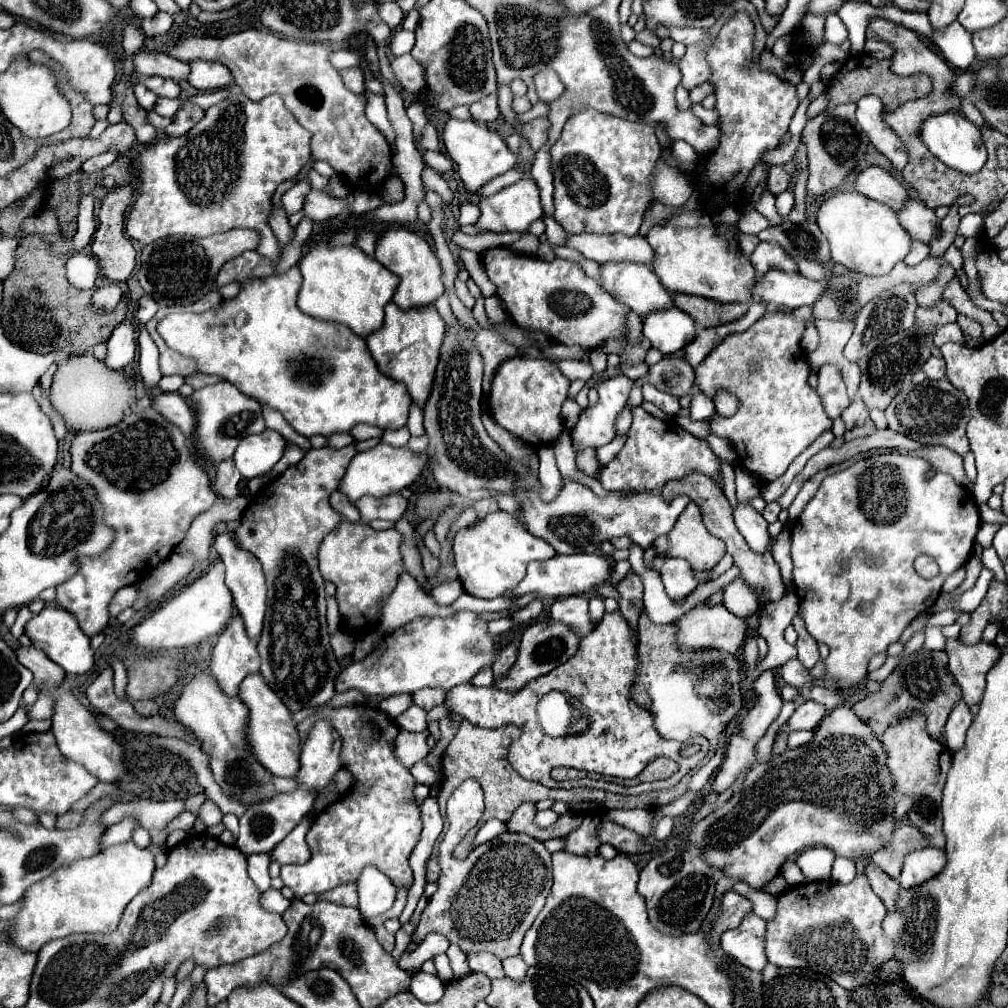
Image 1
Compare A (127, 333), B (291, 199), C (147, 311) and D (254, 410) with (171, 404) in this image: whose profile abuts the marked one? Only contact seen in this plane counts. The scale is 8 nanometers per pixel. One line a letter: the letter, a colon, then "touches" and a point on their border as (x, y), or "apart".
A: apart
B: apart
C: apart
D: touches (194, 416)

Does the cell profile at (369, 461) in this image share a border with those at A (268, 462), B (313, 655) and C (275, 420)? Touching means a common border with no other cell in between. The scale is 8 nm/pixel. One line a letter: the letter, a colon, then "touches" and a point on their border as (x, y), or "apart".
A: apart
B: touches (345, 470)
C: apart

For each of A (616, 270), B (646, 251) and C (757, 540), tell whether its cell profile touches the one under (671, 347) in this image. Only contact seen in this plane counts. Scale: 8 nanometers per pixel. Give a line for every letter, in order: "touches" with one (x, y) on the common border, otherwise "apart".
A: touches (658, 312)
B: apart
C: apart

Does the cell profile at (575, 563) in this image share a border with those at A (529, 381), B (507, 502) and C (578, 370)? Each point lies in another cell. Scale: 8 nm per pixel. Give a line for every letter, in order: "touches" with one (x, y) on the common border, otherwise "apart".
A: apart
B: apart
C: apart

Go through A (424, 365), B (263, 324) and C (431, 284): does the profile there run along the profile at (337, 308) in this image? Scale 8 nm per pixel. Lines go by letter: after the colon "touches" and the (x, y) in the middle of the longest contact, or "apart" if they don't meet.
A: touches (383, 320)
B: touches (319, 318)
C: touches (391, 272)

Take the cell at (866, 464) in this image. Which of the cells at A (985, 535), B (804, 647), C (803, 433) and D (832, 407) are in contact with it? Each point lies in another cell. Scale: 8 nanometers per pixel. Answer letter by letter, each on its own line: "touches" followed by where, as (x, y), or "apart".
A: touches (977, 531)
B: touches (807, 629)
C: apart
D: apart

